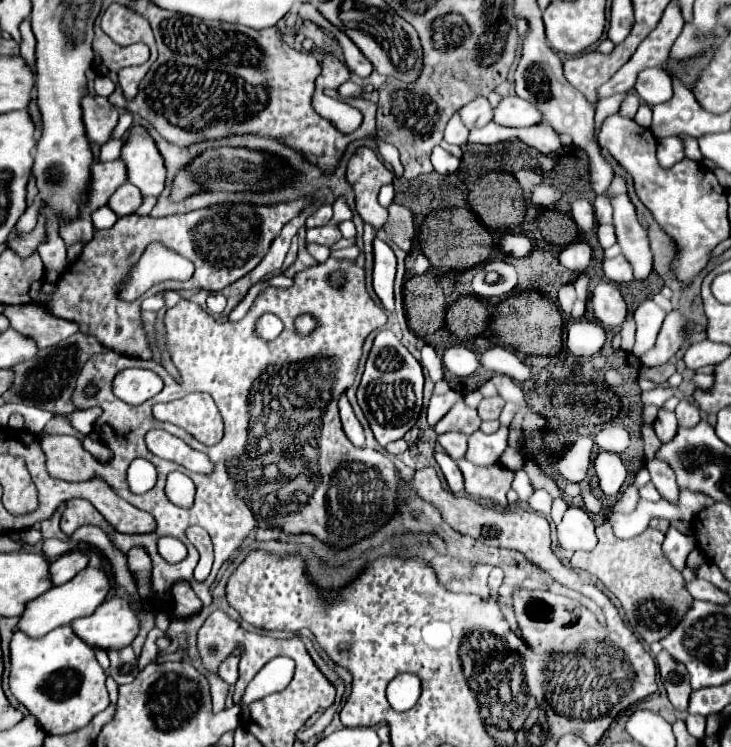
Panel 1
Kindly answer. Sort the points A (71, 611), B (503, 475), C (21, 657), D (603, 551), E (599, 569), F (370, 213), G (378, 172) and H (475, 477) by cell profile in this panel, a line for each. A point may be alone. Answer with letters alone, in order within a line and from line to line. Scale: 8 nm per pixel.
A
B H
C
D E
F G

